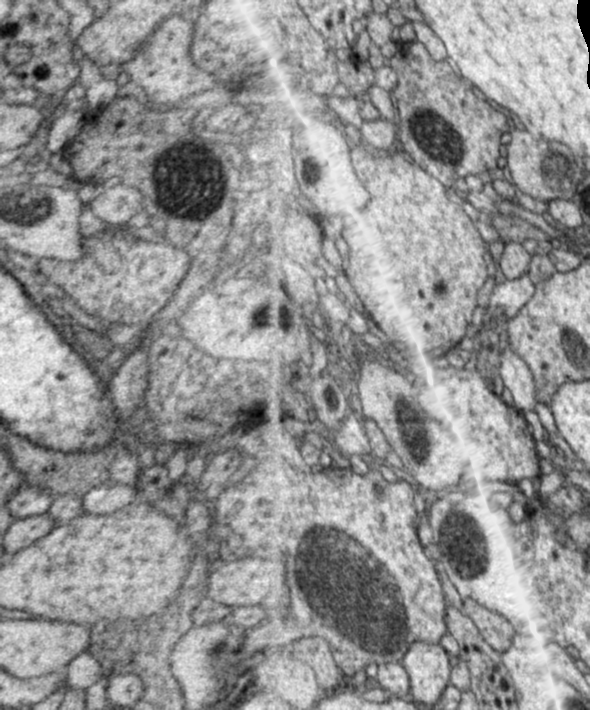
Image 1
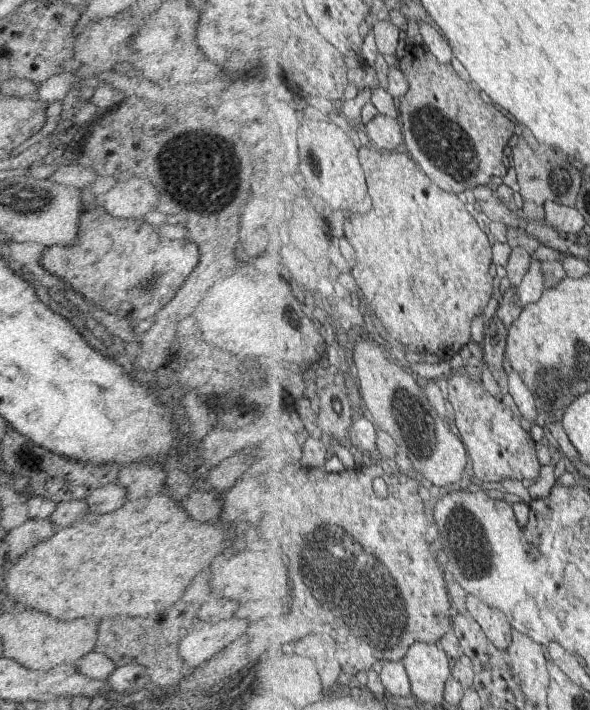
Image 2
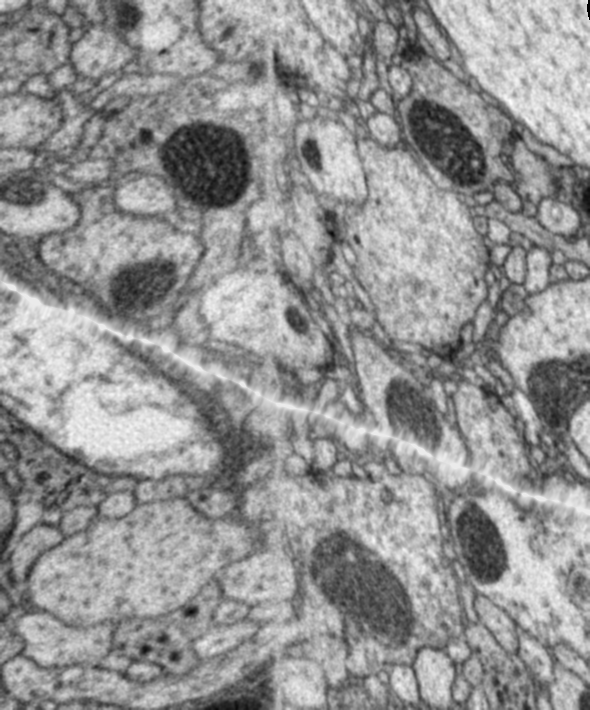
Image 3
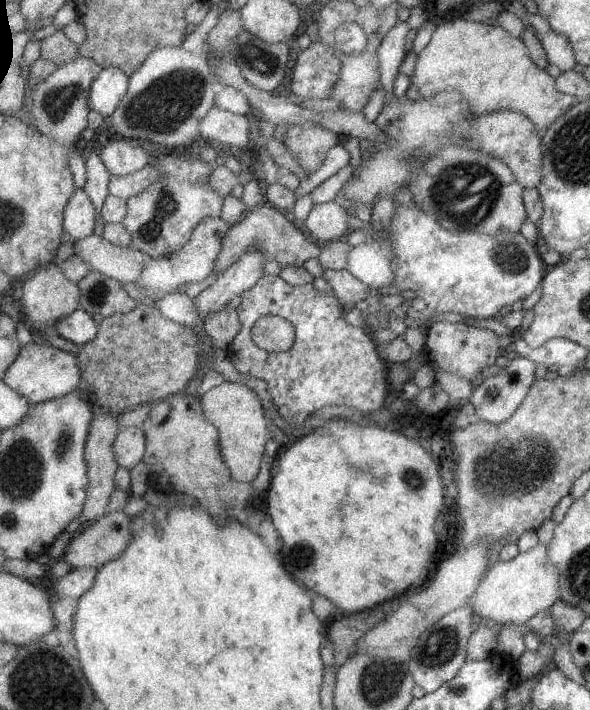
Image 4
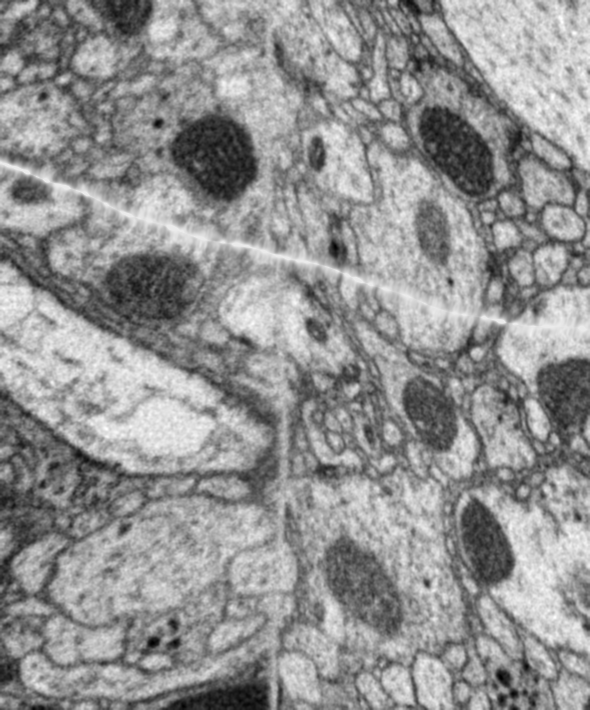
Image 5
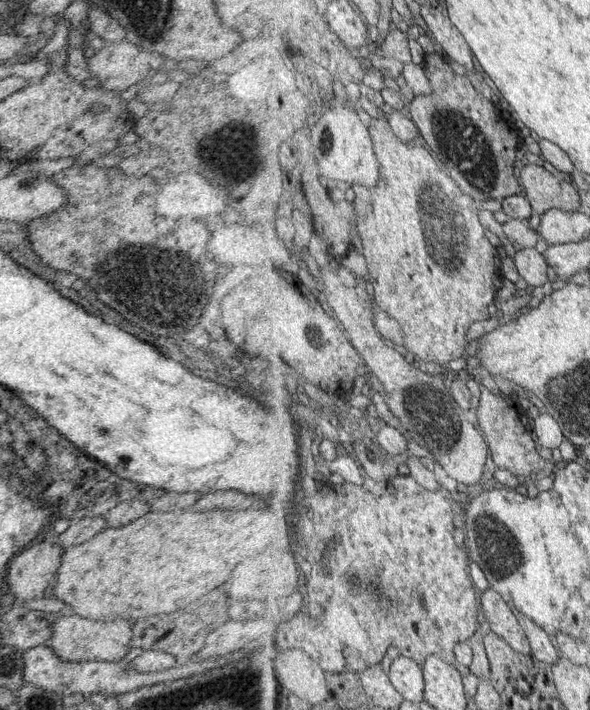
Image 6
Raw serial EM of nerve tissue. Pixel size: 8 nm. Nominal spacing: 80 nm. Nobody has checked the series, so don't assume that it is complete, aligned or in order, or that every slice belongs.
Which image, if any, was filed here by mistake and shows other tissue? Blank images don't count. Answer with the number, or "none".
4

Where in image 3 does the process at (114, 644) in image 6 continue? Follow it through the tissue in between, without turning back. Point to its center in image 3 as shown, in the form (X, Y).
(50, 642)

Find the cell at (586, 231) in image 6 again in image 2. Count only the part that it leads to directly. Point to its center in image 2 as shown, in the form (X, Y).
(566, 220)

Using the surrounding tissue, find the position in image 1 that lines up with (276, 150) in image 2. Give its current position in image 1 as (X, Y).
(278, 154)

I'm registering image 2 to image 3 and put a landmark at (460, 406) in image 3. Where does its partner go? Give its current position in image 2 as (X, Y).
(465, 408)

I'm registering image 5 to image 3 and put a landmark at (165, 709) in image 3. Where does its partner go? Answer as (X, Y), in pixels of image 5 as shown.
(167, 705)

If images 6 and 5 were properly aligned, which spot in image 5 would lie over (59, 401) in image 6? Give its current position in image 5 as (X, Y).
(67, 405)

